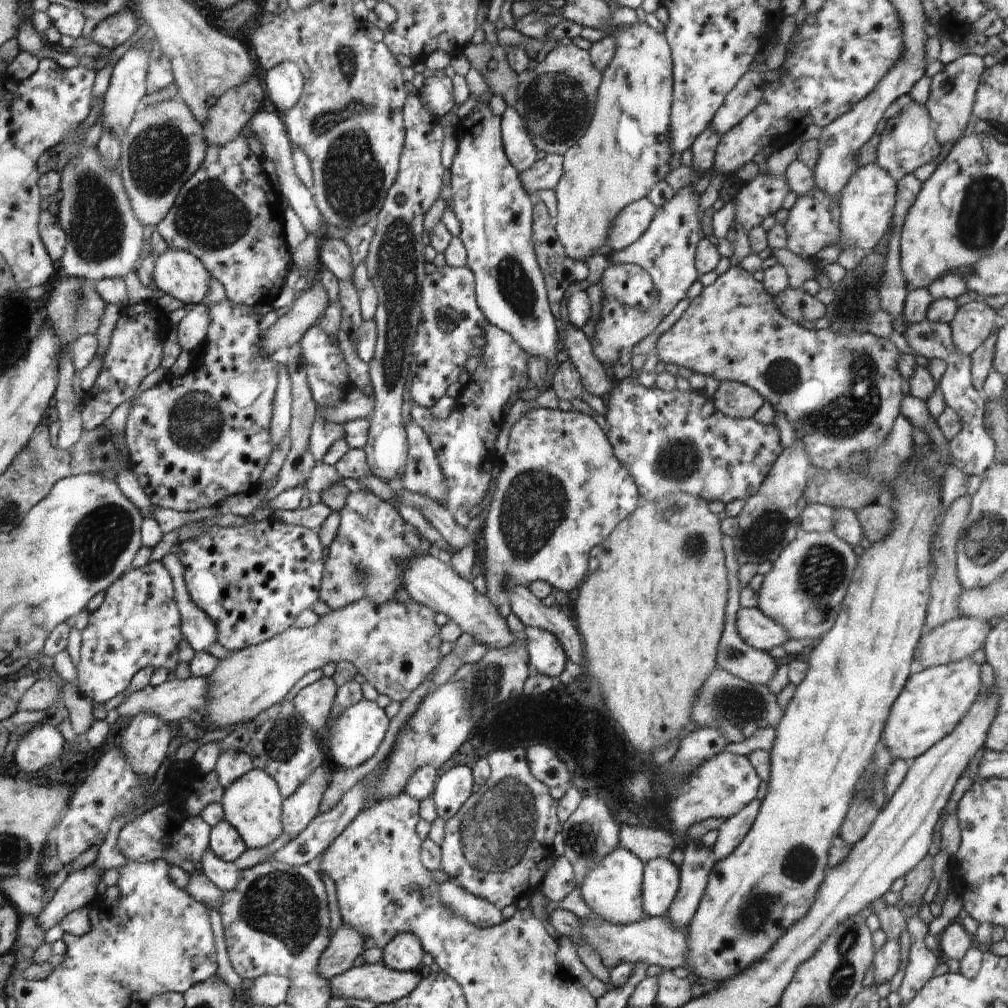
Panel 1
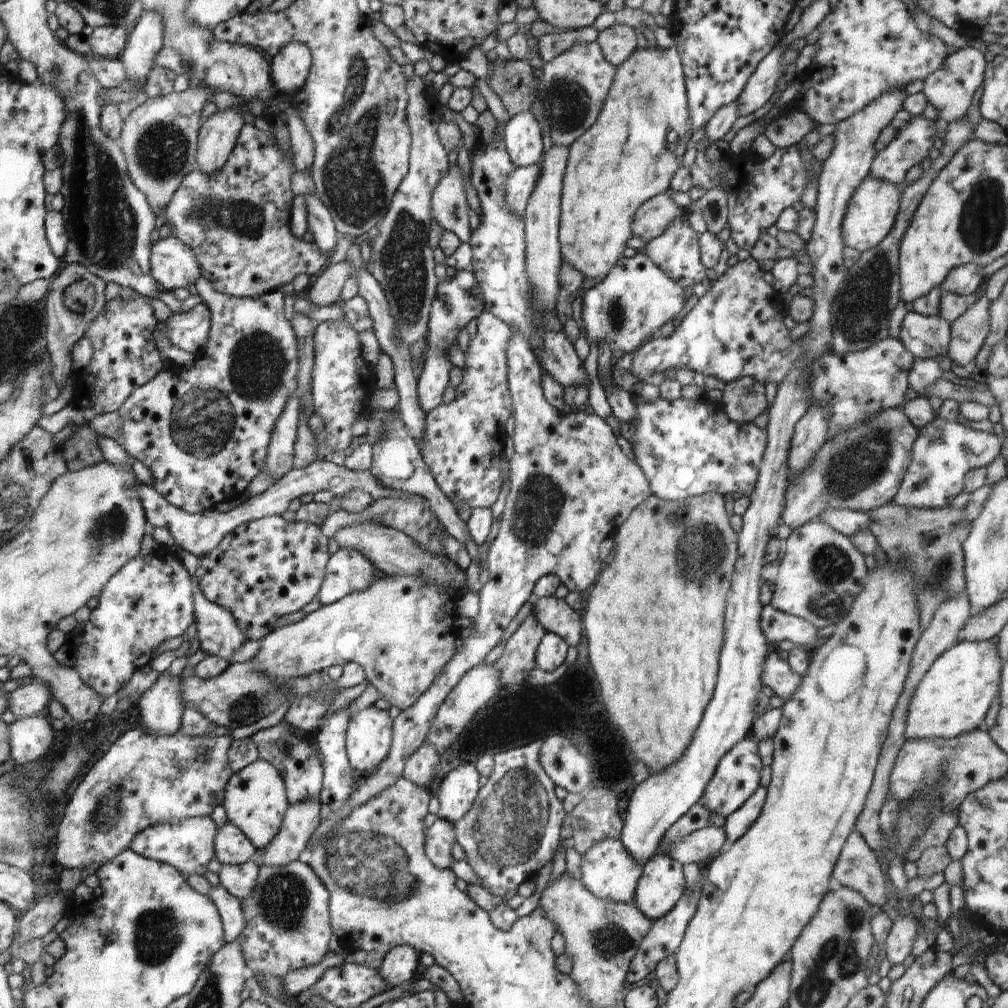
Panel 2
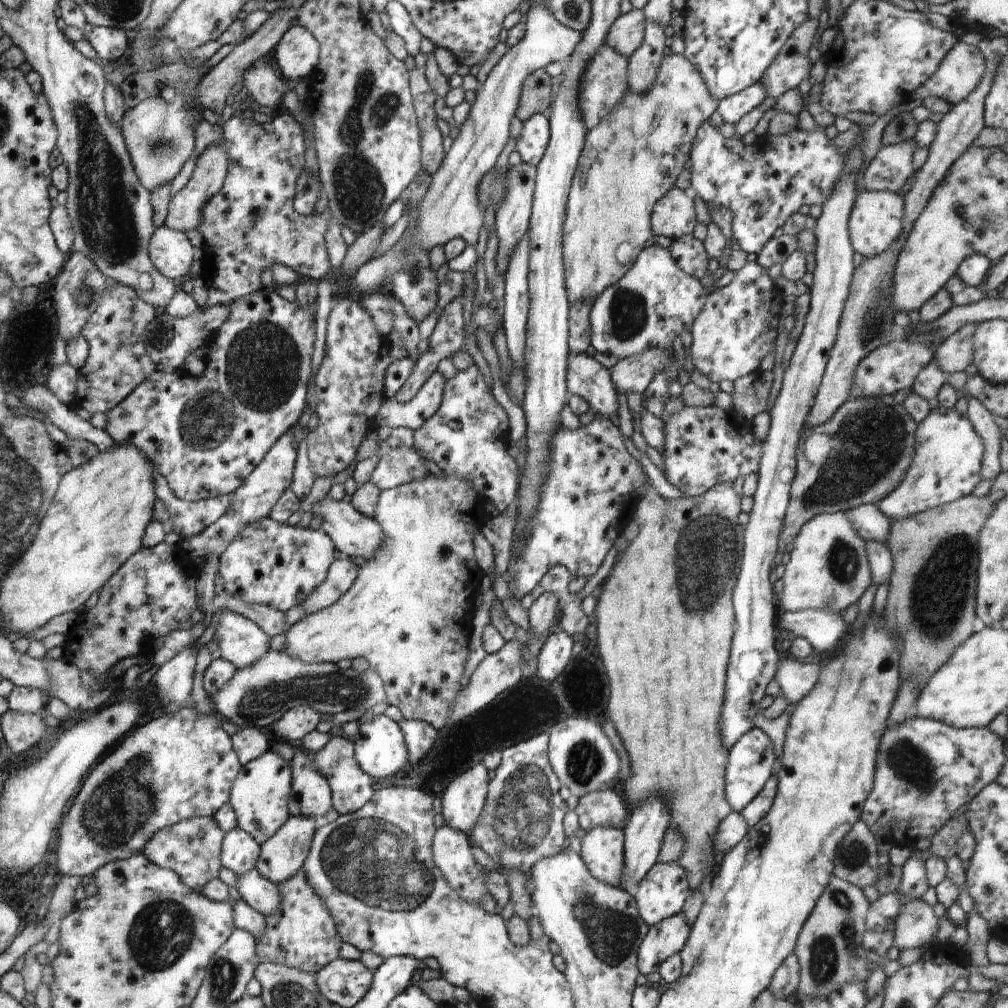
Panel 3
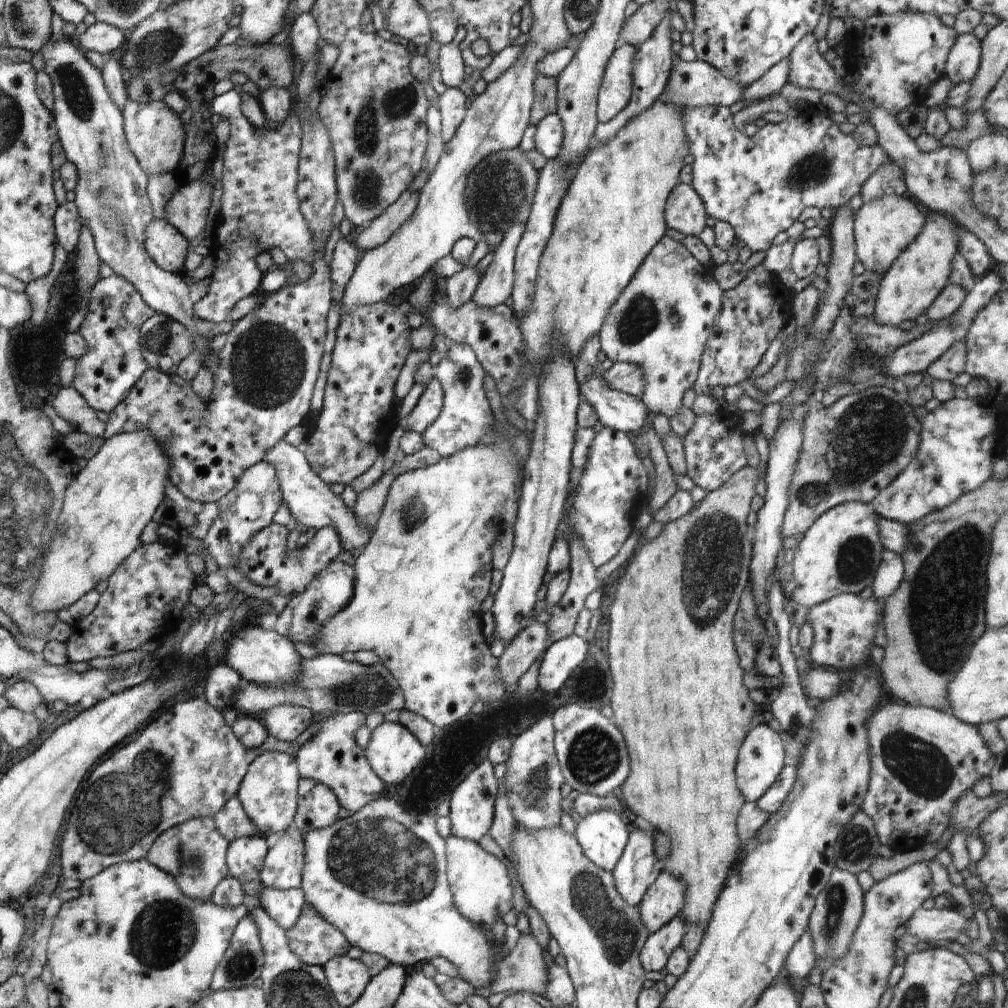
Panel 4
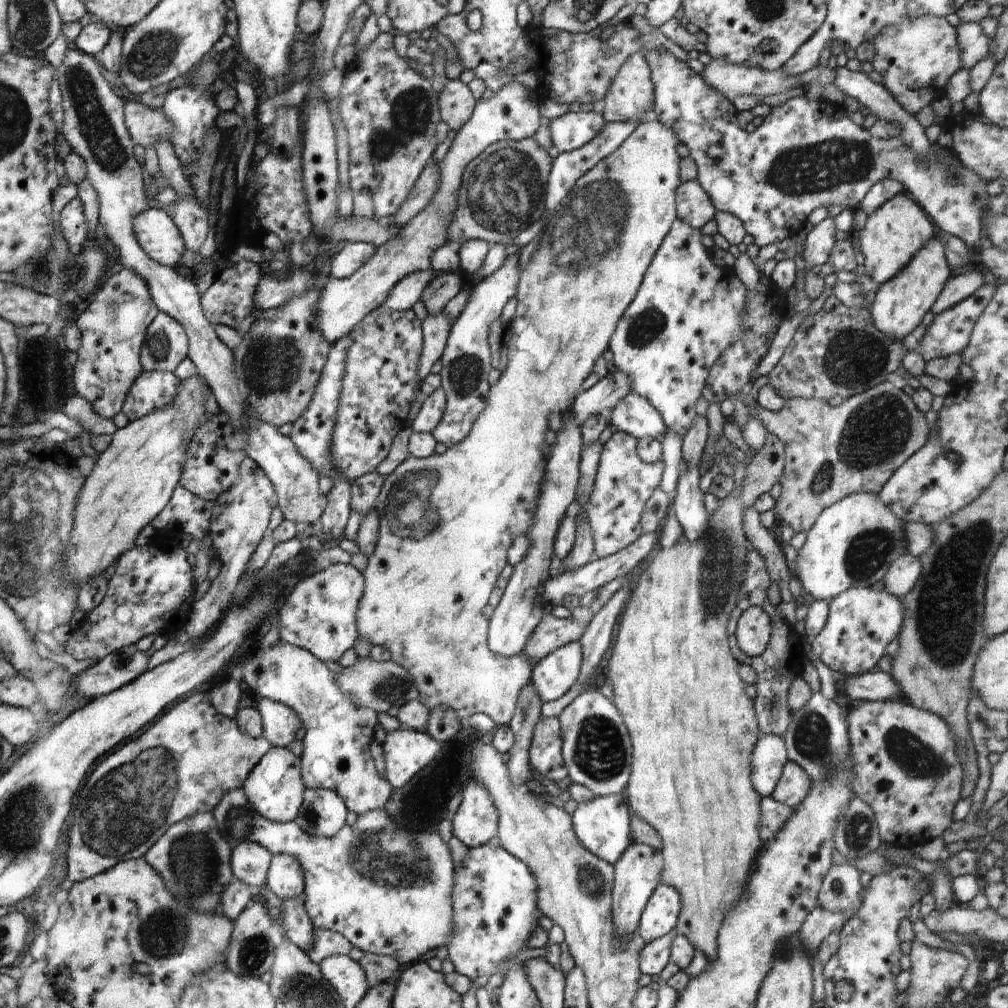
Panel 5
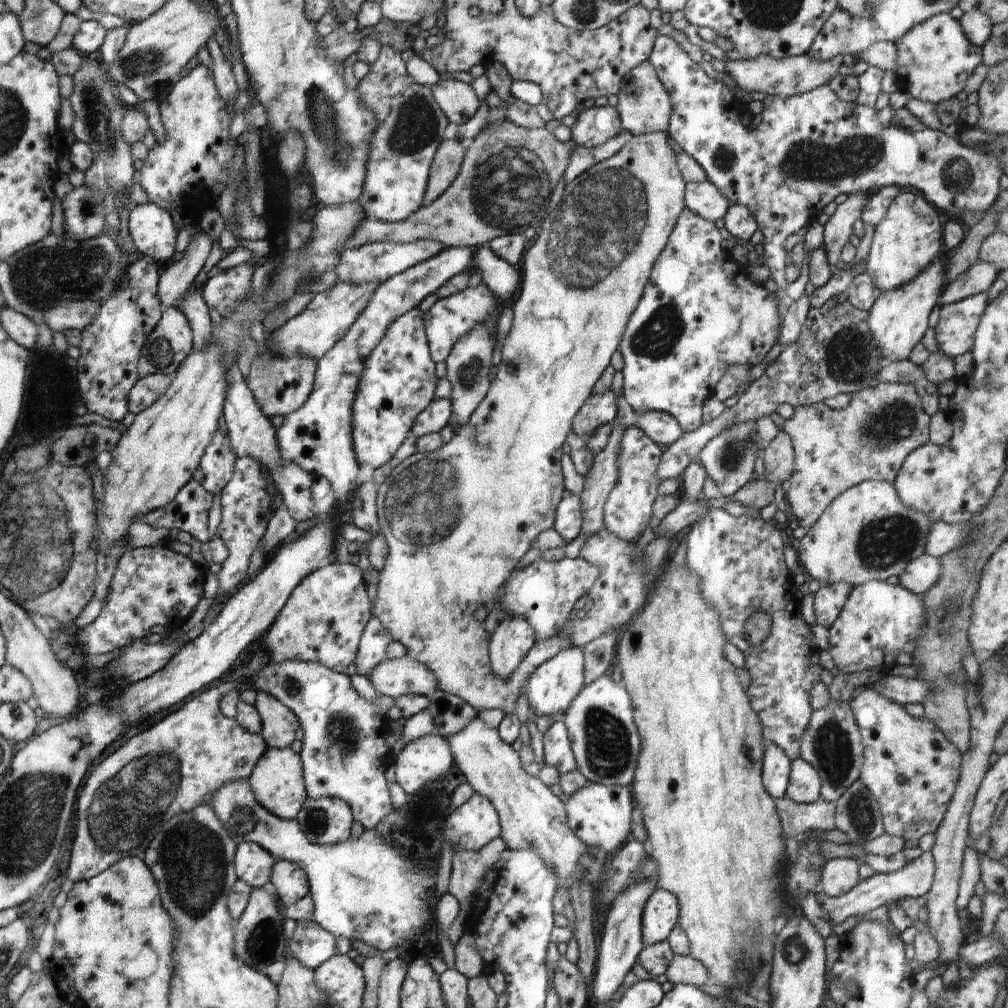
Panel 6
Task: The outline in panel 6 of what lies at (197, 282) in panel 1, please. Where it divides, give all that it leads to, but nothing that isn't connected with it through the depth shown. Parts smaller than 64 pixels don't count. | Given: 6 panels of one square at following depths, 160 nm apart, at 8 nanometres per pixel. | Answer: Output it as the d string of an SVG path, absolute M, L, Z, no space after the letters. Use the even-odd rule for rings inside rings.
M137 205L130 212L130 242L136 255L152 258L156 263L170 262L176 246L176 226L170 214L158 205Z

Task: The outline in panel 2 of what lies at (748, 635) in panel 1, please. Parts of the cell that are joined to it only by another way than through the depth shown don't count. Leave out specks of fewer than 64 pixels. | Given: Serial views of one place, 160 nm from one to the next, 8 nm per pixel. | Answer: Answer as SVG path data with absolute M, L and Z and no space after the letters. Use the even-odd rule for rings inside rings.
M772 605L763 606L762 612L760 613L759 620L762 632L765 634L766 640L769 644L777 646L782 640L790 640L795 645L803 645L814 643L818 638L816 637L817 628L810 624L808 621L789 615L788 613L780 612L776 610Z

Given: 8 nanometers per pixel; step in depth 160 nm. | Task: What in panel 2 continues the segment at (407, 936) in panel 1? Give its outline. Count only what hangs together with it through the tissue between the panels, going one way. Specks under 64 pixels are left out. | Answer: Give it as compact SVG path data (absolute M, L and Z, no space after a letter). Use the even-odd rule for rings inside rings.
M400 945L384 955L378 971L389 985L398 986L414 976L414 970L418 966L416 951L410 945Z

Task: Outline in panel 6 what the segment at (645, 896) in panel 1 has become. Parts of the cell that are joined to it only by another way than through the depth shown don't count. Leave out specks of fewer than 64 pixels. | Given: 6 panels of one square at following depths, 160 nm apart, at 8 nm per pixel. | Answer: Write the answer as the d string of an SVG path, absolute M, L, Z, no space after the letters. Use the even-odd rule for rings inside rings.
M657 888L643 911L642 935L644 947L666 941L678 925L680 906L676 896Z

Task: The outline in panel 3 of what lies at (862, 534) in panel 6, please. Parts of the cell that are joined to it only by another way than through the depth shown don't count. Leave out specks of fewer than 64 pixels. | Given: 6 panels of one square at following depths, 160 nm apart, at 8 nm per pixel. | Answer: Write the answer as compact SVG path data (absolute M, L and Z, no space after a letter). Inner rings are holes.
M846 512L823 513L808 520L794 540L794 550L785 559L786 572L782 576L784 588L777 595L778 607L784 611L830 610L846 612L854 602L859 602L868 587L873 584L872 572L866 554L866 542L854 532L852 520Z

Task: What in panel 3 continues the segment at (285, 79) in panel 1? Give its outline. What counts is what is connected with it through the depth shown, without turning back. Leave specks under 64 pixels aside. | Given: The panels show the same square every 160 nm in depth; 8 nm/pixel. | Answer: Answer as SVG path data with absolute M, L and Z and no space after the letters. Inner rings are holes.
M292 24L275 49L274 56L285 79L306 79L318 69L318 42L300 24Z

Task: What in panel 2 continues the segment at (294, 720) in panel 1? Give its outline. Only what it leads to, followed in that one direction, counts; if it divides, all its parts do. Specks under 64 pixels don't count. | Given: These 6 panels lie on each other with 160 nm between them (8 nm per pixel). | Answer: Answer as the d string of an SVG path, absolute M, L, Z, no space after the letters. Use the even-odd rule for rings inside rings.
M285 718L275 726L257 731L250 738L258 748L259 758L267 760L279 769L287 787L287 799L290 804L300 803L310 799L310 796L320 794L323 764L320 764L318 754L310 748L308 742L304 742L302 738L298 738L296 734L290 732Z

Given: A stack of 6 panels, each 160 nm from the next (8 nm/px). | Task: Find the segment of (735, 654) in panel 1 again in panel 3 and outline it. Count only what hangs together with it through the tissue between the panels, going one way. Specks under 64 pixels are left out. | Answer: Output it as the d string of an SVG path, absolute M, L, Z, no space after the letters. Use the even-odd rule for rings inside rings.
M787 657L778 664L778 670L774 676L774 680L780 685L782 696L790 704L797 704L806 694L810 694L818 678L820 678L818 664L800 664Z

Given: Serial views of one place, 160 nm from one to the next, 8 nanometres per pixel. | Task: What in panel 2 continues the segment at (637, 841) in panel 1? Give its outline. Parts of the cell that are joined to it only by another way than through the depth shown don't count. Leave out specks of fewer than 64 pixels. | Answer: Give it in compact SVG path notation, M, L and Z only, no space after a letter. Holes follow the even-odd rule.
M708 826L680 840L664 843L663 852L682 866L690 863L705 866L719 854L725 840L723 827Z

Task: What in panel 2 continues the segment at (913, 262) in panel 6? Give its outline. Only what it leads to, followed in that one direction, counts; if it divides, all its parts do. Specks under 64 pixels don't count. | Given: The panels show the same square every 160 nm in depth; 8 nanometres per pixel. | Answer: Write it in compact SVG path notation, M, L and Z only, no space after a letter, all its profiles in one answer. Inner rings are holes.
M869 174L856 188L846 214L842 221L841 233L845 246L855 248L863 253L875 247L890 232L893 227L901 201L900 187L888 181L883 181Z

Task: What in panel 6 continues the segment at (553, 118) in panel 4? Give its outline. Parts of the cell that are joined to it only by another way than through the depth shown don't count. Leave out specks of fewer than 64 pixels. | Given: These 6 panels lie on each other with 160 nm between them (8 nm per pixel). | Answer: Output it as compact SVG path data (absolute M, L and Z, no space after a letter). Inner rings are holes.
M587 104L578 113L572 132L571 140L585 148L595 148L608 140L612 140L622 130L620 114L612 106L597 108L595 105Z

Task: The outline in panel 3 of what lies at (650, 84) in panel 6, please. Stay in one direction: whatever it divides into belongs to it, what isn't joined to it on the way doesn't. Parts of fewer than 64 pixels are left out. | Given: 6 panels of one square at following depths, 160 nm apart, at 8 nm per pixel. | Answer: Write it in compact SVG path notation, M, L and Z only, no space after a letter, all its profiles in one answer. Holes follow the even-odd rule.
M608 44L600 46L596 56L588 60L588 68L584 70L584 82L580 82L580 88L583 88L583 94L580 94L580 114L584 116L584 126L590 131L598 126L620 104L624 94L629 86L628 78L629 58L622 56L618 50L610 48Z

